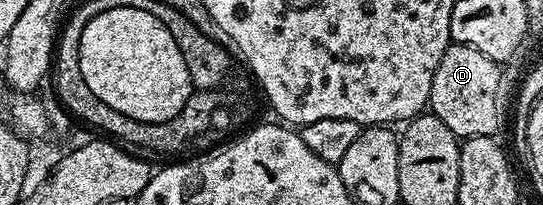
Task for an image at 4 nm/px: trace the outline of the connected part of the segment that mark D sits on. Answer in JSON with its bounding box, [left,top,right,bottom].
[430,44,509,139]

